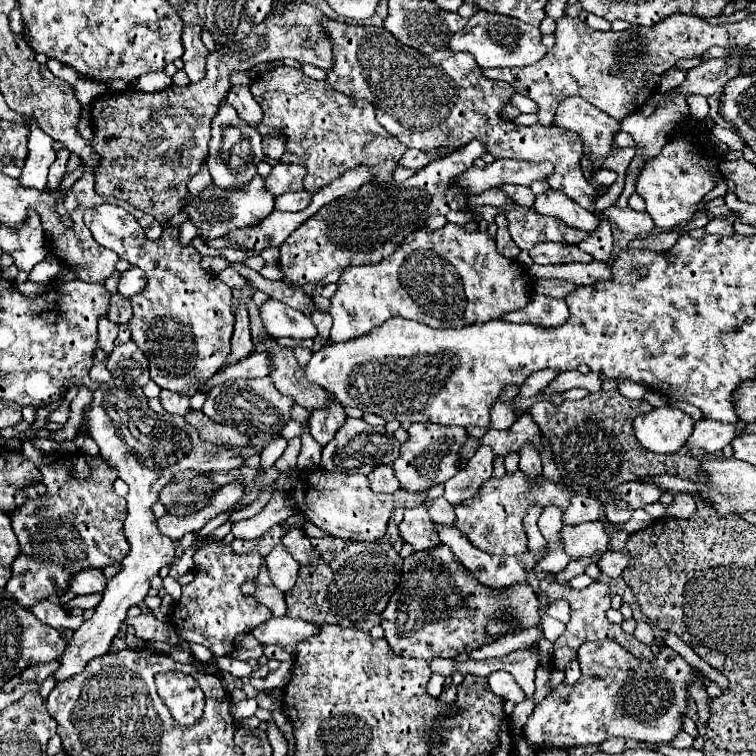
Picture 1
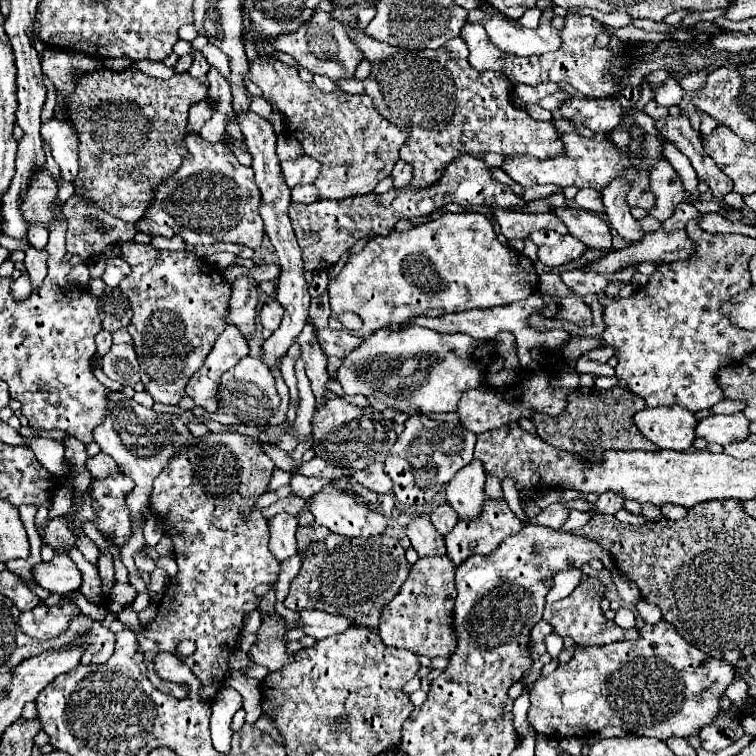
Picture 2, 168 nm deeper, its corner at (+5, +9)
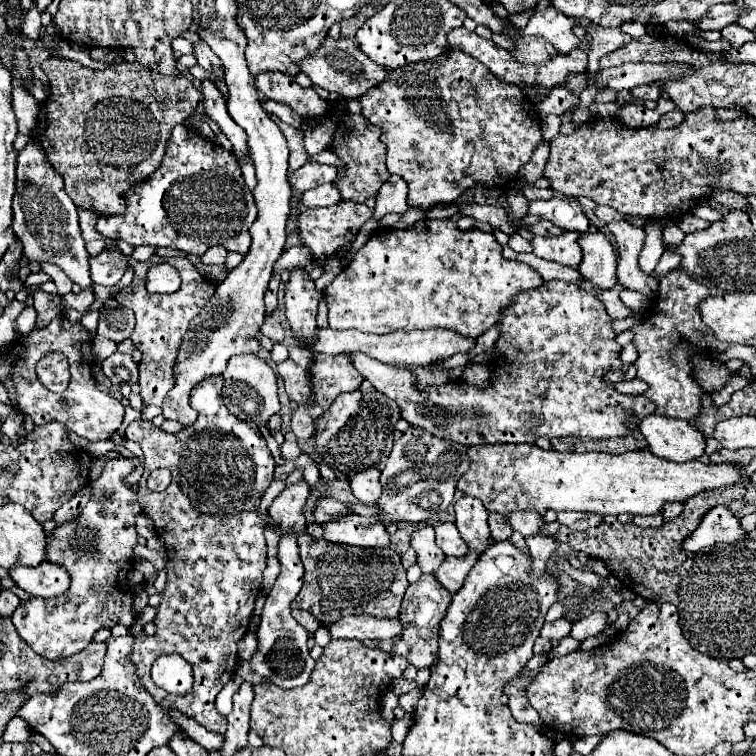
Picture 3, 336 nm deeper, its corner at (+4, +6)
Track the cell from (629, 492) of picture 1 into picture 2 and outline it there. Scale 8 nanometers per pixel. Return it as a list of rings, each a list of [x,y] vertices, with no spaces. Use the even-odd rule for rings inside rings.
[[[613,492],[601,494],[593,506],[593,510],[601,512],[601,514],[617,514],[623,508],[625,508],[625,498],[621,498],[619,494],[613,494]]]

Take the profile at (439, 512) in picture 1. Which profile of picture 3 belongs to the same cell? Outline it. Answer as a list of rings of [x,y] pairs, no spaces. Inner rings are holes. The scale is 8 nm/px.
[[[440,523],[436,527],[436,543],[446,555],[452,555],[452,557],[464,557],[466,553],[470,553],[454,523]]]

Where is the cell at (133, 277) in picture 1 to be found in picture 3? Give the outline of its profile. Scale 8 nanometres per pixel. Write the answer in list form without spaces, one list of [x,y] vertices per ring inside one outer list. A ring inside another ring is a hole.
[[[104,249],[100,255],[90,257],[90,277],[96,285],[114,287],[128,267],[128,257],[116,249]]]

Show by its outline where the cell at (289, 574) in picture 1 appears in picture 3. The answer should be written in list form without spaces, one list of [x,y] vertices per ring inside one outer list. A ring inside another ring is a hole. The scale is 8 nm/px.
[[[302,479],[300,483],[294,485],[286,485],[284,491],[270,503],[268,513],[274,517],[274,521],[280,525],[282,533],[292,533],[304,531],[304,523],[306,517],[302,513],[306,499],[310,495],[310,485]]]

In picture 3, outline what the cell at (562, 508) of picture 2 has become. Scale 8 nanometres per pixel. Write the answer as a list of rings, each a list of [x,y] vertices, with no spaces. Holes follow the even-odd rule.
[[[518,511],[518,513],[510,513],[504,517],[508,521],[508,525],[512,527],[512,531],[518,531],[520,535],[528,537],[528,535],[534,535],[538,533],[544,523],[542,523],[542,517],[538,513],[532,513],[532,511]]]

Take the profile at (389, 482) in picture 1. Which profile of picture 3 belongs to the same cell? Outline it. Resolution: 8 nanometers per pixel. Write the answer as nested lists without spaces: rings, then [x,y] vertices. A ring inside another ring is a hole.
[[[364,469],[358,473],[348,475],[352,495],[362,503],[362,505],[374,505],[382,493],[382,485],[378,481],[380,471],[378,469]]]

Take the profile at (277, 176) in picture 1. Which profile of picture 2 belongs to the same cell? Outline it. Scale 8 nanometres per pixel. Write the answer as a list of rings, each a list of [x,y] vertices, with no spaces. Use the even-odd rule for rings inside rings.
[[[299,156],[295,160],[281,162],[281,174],[289,188],[297,184],[313,184],[315,178],[319,176],[319,168],[321,164],[309,156]]]

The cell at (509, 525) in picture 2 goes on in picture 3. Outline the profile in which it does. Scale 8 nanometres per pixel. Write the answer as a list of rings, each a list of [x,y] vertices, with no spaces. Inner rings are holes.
[[[470,551],[466,557],[446,557],[446,561],[440,565],[440,569],[436,571],[436,579],[438,583],[448,591],[448,593],[458,593],[458,589],[462,587],[468,571],[472,569],[472,565],[478,561],[478,553]]]

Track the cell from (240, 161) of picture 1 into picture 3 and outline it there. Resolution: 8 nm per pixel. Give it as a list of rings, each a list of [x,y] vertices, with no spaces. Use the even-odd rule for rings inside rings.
[[[196,41],[196,43],[192,43],[192,47],[194,47],[194,57],[196,57],[196,61],[198,61],[198,65],[200,67],[204,67],[204,69],[208,69],[212,75],[216,75],[218,79],[222,79],[224,77],[224,69],[222,69],[222,63],[220,63],[220,59],[214,55],[214,51],[210,49],[210,45],[206,45],[206,41]]]

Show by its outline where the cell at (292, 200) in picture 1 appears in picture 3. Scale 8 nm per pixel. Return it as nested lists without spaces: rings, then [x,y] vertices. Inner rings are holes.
[[[326,183],[326,185],[314,187],[314,189],[308,189],[306,193],[302,193],[302,203],[306,207],[328,207],[328,205],[334,205],[340,201],[342,201],[342,197],[334,183]]]

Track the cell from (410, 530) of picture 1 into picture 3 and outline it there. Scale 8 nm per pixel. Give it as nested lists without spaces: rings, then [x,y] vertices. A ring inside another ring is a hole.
[[[422,527],[412,535],[412,549],[418,553],[418,567],[422,573],[436,573],[446,555],[442,549],[438,549],[434,541],[434,529],[432,527]]]

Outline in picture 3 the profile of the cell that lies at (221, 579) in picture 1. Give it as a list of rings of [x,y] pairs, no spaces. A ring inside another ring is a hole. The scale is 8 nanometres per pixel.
[[[216,375],[202,381],[192,391],[190,405],[192,409],[198,411],[198,419],[192,427],[182,429],[180,433],[174,433],[174,435],[162,433],[158,427],[154,427],[148,421],[134,421],[126,429],[126,437],[130,441],[140,443],[144,451],[144,459],[142,459],[144,475],[136,491],[138,503],[142,511],[154,519],[156,533],[162,537],[162,543],[166,547],[166,555],[170,561],[166,563],[166,575],[168,575],[166,589],[160,595],[162,601],[160,601],[158,615],[154,619],[158,633],[154,637],[148,637],[144,633],[138,635],[132,645],[130,661],[134,663],[138,679],[142,679],[144,689],[152,693],[154,701],[158,701],[162,707],[180,709],[184,715],[194,717],[200,725],[204,725],[212,733],[226,733],[226,717],[218,713],[214,699],[234,675],[236,661],[238,661],[236,643],[244,637],[250,625],[254,601],[262,585],[262,571],[266,569],[264,525],[260,523],[256,507],[260,505],[264,491],[272,483],[272,473],[276,467],[264,437],[258,433],[258,427],[240,421],[226,409],[222,401],[222,385],[224,385],[224,379]],[[158,467],[166,467],[172,471],[172,483],[162,493],[148,491],[146,487],[148,475]],[[170,653],[176,653],[190,663],[192,675],[194,675],[192,693],[168,695],[168,693],[162,693],[160,687],[152,683],[150,679],[152,663],[160,655],[170,655]]]

